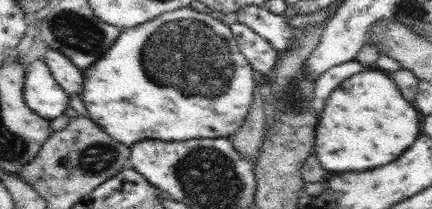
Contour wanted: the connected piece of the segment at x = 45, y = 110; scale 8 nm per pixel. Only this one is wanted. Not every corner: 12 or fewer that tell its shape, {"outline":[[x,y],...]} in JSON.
{"outline":[[48,64],[26,65],[23,97],[51,121],[65,114],[70,96]]}

